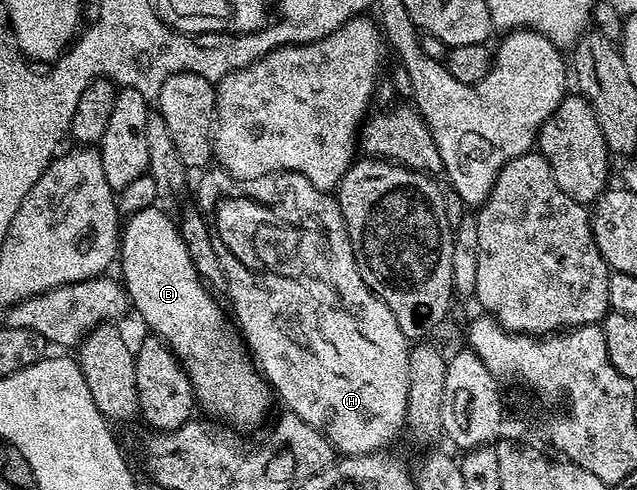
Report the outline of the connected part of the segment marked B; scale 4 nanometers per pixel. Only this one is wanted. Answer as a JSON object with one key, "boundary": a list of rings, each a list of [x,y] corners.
{"boundary":[[[152,207],[145,211],[137,211],[137,215],[126,218],[125,224],[121,229],[121,244],[119,247],[119,255],[117,258],[118,268],[123,268],[123,277],[121,276],[121,284],[127,291],[130,304],[139,312],[139,317],[148,325],[150,332],[154,336],[161,337],[164,342],[172,350],[174,350],[176,357],[182,362],[184,369],[189,375],[191,386],[195,392],[195,400],[200,410],[204,409],[208,418],[214,419],[216,422],[223,423],[227,420],[226,424],[232,430],[240,431],[239,429],[255,429],[263,421],[263,416],[267,413],[267,408],[270,407],[271,401],[273,402],[273,390],[270,385],[263,379],[263,374],[259,372],[254,360],[249,356],[249,350],[240,334],[237,332],[236,326],[225,321],[224,315],[221,313],[220,307],[209,297],[210,290],[204,285],[203,281],[199,278],[199,272],[193,267],[193,259],[189,259],[189,251],[185,251],[185,243],[179,234],[179,226],[173,220],[170,212],[164,211],[158,207]]]}

